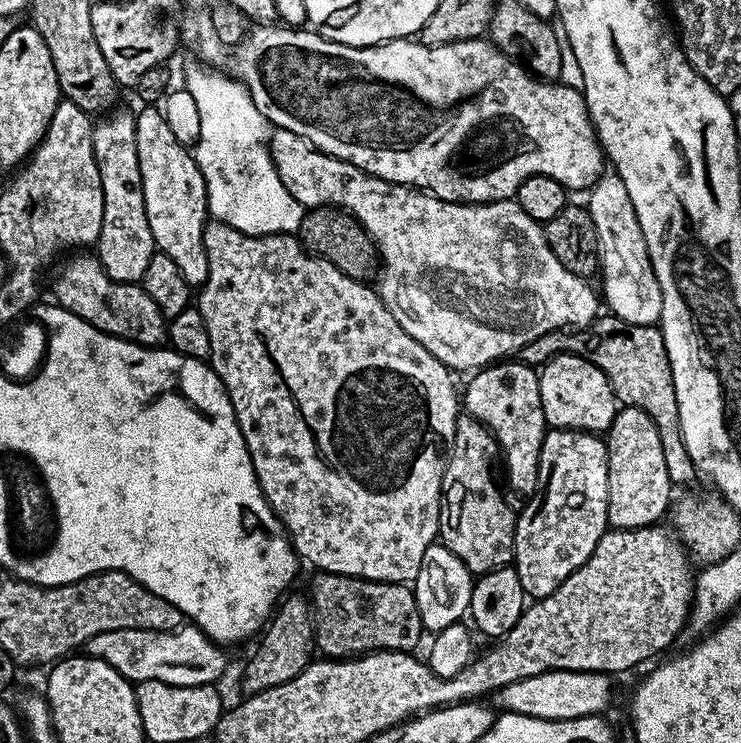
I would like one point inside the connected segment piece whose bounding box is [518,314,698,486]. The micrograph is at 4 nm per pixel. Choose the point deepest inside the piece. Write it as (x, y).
(633, 356)

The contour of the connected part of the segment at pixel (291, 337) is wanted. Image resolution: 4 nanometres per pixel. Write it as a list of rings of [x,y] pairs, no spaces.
[[[209,219],[208,224],[204,228],[204,249],[206,250],[208,273],[206,274],[206,282],[199,285],[198,288],[198,307],[202,314],[202,322],[206,322],[206,334],[210,334],[208,360],[211,368],[218,374],[218,378],[234,406],[236,421],[242,430],[242,438],[246,442],[246,450],[252,459],[252,465],[256,471],[256,480],[260,483],[262,494],[268,499],[268,505],[272,507],[274,514],[280,519],[280,523],[283,524],[284,531],[288,534],[288,539],[292,541],[292,547],[296,549],[297,557],[303,563],[305,560],[306,563],[313,564],[313,569],[321,572],[357,576],[363,580],[385,580],[387,584],[403,584],[415,581],[418,570],[422,566],[422,554],[426,554],[426,550],[432,544],[437,543],[440,531],[440,487],[444,477],[446,453],[449,451],[452,439],[456,433],[456,417],[458,415],[458,388],[456,392],[455,386],[452,385],[453,373],[442,361],[429,354],[417,340],[410,338],[410,334],[406,334],[402,330],[402,326],[398,326],[394,314],[390,314],[390,310],[386,310],[386,306],[380,301],[375,287],[367,288],[369,286],[367,283],[342,274],[342,270],[338,270],[330,261],[324,260],[320,256],[313,256],[295,235],[251,236],[250,234],[242,234],[242,230],[234,230],[234,226],[226,226],[220,220]]]

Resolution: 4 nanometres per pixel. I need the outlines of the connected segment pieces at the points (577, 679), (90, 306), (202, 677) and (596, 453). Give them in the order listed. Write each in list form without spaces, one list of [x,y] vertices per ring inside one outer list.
[[[545,670],[537,676],[510,682],[494,693],[495,707],[503,712],[517,712],[540,719],[572,719],[603,713],[612,696],[612,684],[603,672],[558,672]]]
[[[99,255],[72,256],[56,272],[56,281],[52,284],[52,292],[56,295],[55,303],[66,309],[70,314],[90,322],[98,330],[102,330],[108,336],[117,336],[123,340],[129,340],[135,344],[145,346],[160,346],[166,340],[166,321],[158,306],[154,306],[154,298],[146,294],[139,283],[119,284],[117,280],[111,280],[106,270],[100,264]]]
[[[181,626],[173,632],[155,632],[154,630],[106,630],[102,634],[94,634],[86,645],[87,655],[106,662],[118,674],[128,680],[139,682],[142,680],[157,680],[174,686],[198,686],[199,684],[216,684],[223,674],[228,660],[224,657],[225,649],[211,640],[205,632],[195,626]]]
[[[553,428],[545,431],[542,450],[540,451],[540,469],[536,475],[536,492],[527,501],[524,509],[519,509],[516,518],[516,551],[514,553],[514,567],[518,574],[518,582],[522,582],[522,590],[525,597],[539,598],[554,594],[578,566],[582,566],[590,558],[590,554],[598,546],[598,542],[603,538],[608,528],[608,446],[599,435],[590,432],[574,432],[570,428]]]

